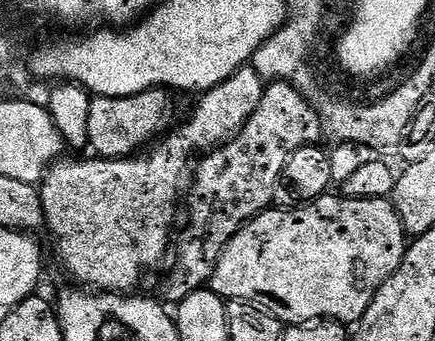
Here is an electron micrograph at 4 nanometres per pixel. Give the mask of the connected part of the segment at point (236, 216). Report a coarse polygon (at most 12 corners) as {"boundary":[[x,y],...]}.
{"boundary":[[287,81],[199,158],[159,296],[211,282],[230,239],[278,197],[325,124]]}

